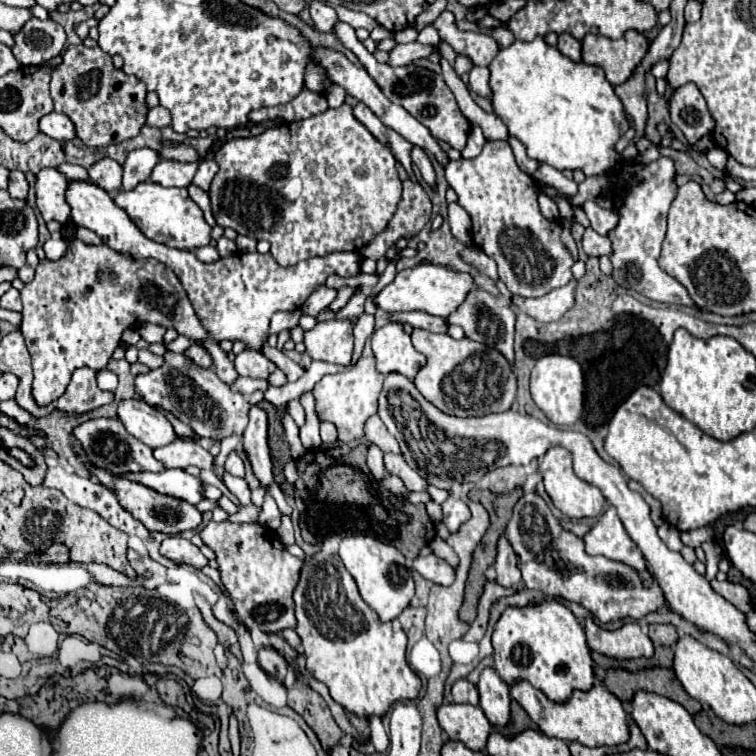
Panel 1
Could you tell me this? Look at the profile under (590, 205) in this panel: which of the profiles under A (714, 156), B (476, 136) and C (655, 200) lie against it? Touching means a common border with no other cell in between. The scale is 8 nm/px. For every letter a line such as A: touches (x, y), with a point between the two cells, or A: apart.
A: apart
B: apart
C: touches (617, 220)

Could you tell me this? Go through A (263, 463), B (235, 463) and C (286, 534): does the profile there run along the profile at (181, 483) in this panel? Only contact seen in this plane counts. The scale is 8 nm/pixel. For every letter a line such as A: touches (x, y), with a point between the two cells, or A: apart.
A: apart
B: apart
C: apart

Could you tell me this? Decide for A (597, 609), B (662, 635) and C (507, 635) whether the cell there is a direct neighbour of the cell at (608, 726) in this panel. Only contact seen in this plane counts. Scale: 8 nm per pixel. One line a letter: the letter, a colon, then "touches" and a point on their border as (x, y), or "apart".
A: apart
B: apart
C: touches (548, 696)

